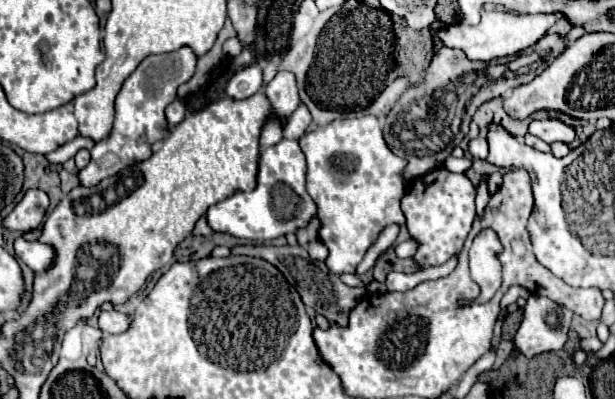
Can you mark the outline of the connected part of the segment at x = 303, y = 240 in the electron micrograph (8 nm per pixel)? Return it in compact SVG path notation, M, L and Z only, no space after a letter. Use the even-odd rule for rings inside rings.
M316 218L316 220L312 220L306 228L302 228L302 230L298 230L298 232L296 232L298 242L300 242L302 246L306 246L308 242L318 240L318 230L320 230L320 220Z

